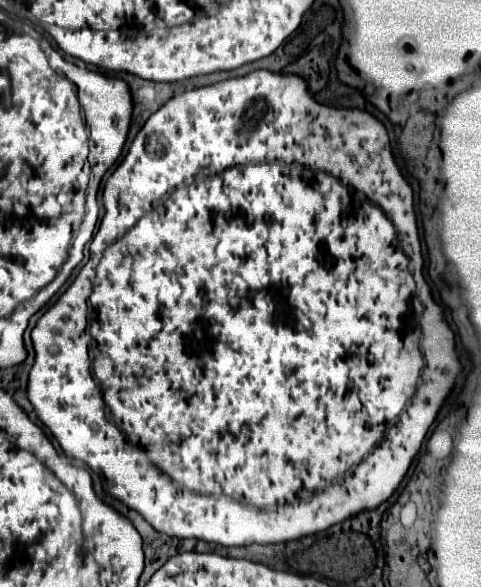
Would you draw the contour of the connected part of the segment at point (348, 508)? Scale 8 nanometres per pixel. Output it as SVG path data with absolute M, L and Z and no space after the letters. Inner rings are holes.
M255 70L243 78L231 78L219 84L177 94L167 104L163 104L145 122L145 126L135 136L125 160L107 178L103 204L105 216L99 224L99 232L91 242L91 246L99 248L101 262L97 262L97 270L93 270L93 290L89 290L89 302L85 302L83 288L71 286L65 292L67 296L63 298L63 310L61 302L57 300L55 306L39 318L31 332L35 364L29 372L27 398L33 404L39 420L53 432L63 452L97 472L103 478L107 494L137 510L157 532L175 538L199 538L223 546L247 546L255 544L257 540L297 540L327 530L329 526L339 524L361 510L369 510L385 502L407 474L411 460L419 452L429 426L433 424L461 370L455 354L453 332L443 318L441 306L433 302L423 273L413 190L393 160L385 126L363 110L339 110L317 104L309 94L305 80L295 74ZM281 162L297 162L301 166ZM385 214L391 218L391 222L385 218ZM415 282L417 296L423 304L423 312L419 316L423 334L419 334L419 328L413 328L413 336L407 336L405 324L411 296L415 292ZM285 308L289 308L289 320L275 320L275 316L281 316L281 310ZM203 344L211 348L211 354L203 354ZM409 398L411 404L407 408L407 420L395 422L397 416L405 410ZM361 460L363 468L353 470Z

